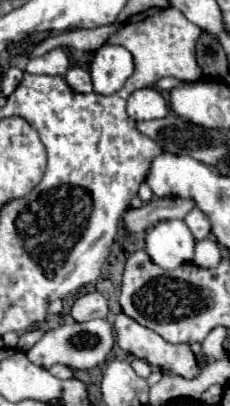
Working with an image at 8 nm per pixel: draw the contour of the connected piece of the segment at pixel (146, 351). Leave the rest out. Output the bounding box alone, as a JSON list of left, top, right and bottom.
[115,313,199,379]

